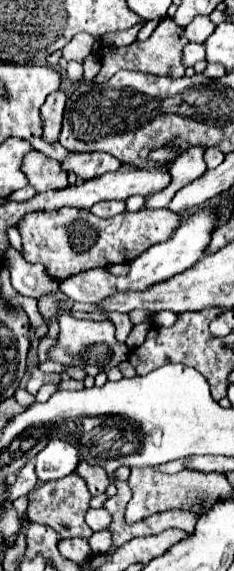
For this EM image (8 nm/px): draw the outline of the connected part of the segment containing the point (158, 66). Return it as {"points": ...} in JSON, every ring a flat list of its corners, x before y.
{"points":[[164,18,158,28,152,32,152,36,144,42,134,42,124,48,114,48,102,58,102,68,94,82,106,82,110,80,118,70,134,70,134,72,146,72,156,76,184,76,184,64,182,64,182,50,188,44,188,38,184,36,184,30,174,24,174,20]]}

